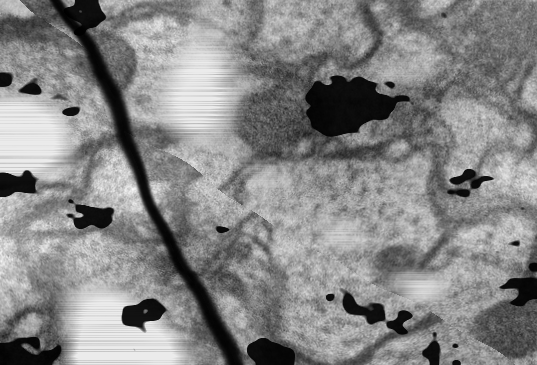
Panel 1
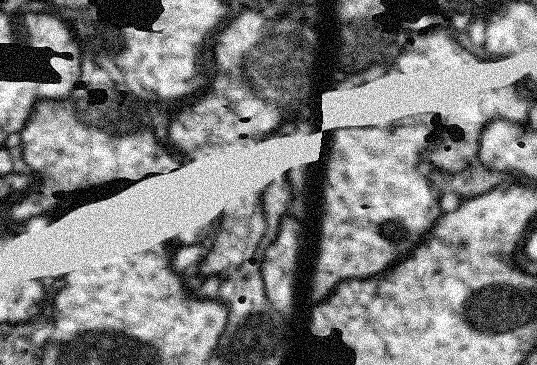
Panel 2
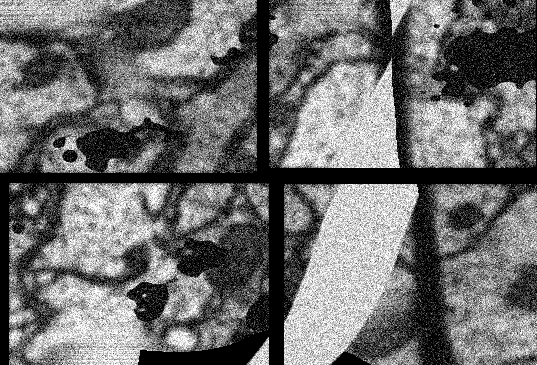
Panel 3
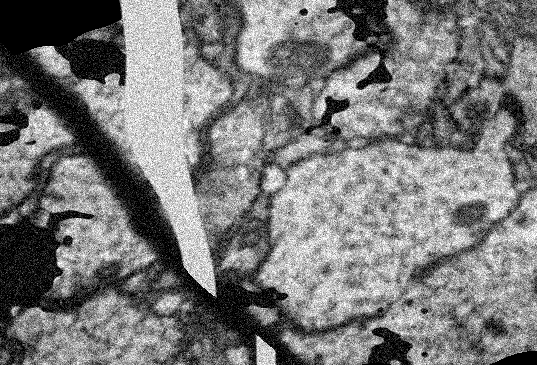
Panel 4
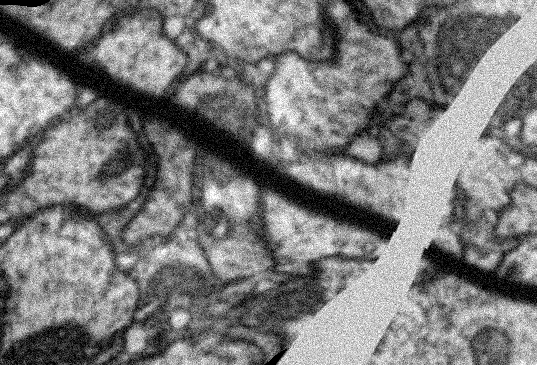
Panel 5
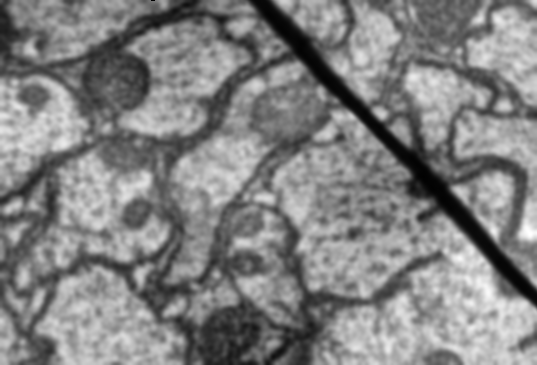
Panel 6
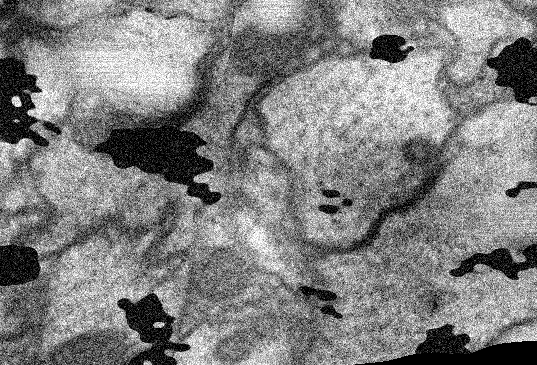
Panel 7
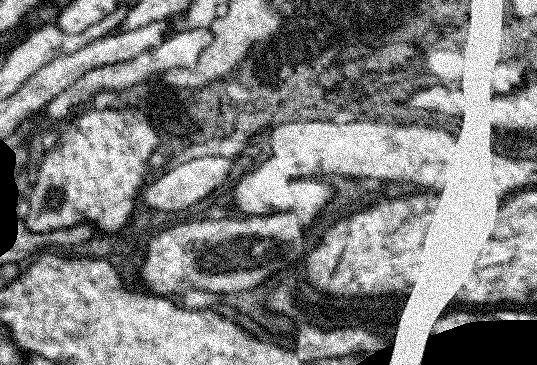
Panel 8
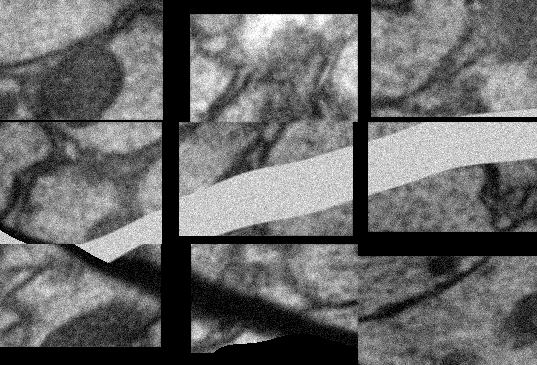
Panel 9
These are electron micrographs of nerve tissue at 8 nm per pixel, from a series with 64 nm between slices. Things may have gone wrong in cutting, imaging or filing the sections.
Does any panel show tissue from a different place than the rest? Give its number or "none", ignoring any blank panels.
8

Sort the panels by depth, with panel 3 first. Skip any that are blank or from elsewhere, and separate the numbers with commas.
3, 4, 9, 5, 6, 1, 7, 2

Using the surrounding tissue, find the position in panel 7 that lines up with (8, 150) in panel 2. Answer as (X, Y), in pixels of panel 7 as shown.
(21, 181)

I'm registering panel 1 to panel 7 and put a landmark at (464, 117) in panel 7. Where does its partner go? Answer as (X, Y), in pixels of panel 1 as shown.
(457, 224)

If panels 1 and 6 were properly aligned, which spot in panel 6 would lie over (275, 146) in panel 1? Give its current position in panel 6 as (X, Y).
(300, 134)

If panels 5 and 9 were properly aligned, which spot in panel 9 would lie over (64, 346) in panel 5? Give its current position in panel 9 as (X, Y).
(118, 318)

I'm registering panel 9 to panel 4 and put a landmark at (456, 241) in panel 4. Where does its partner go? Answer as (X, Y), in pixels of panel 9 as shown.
(421, 289)

